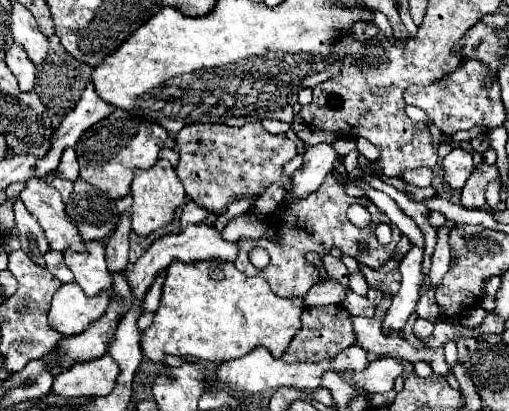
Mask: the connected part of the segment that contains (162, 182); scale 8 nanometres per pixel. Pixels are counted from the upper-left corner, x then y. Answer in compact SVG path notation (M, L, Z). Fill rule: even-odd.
M158 160L148 170L136 170L130 190L132 190L132 196L134 196L132 230L142 238L156 232L156 230L160 230L160 228L164 228L164 226L168 226L174 220L174 214L176 214L178 206L186 204L184 186L178 180L178 176L176 176L174 168L170 166L170 162L166 162L166 160Z

